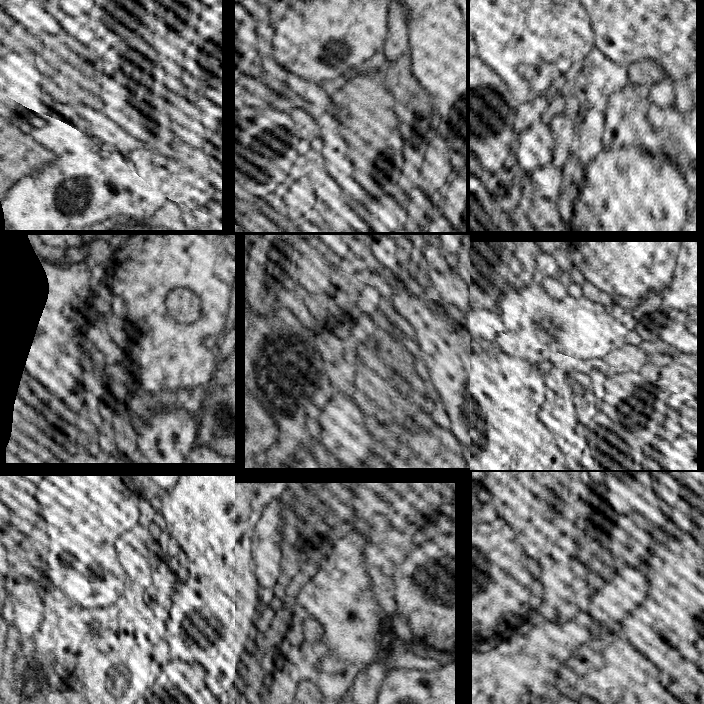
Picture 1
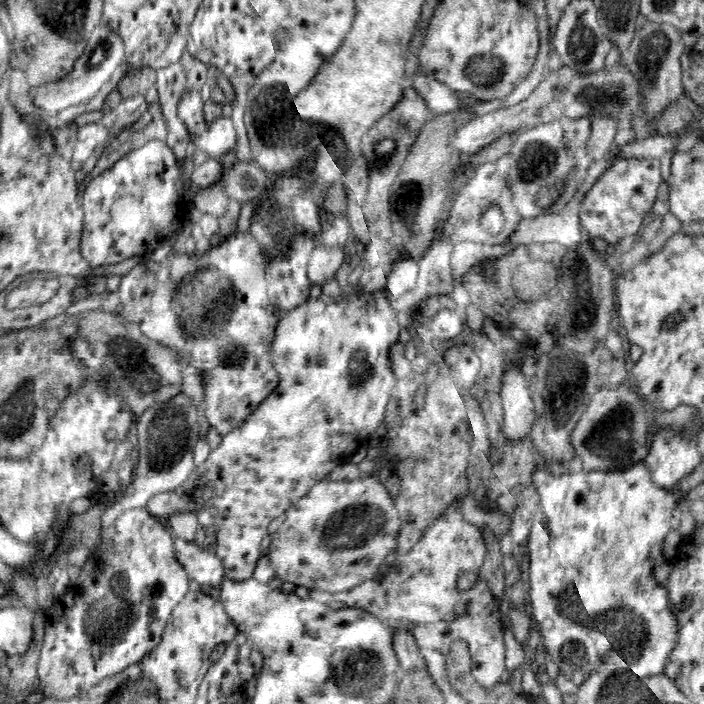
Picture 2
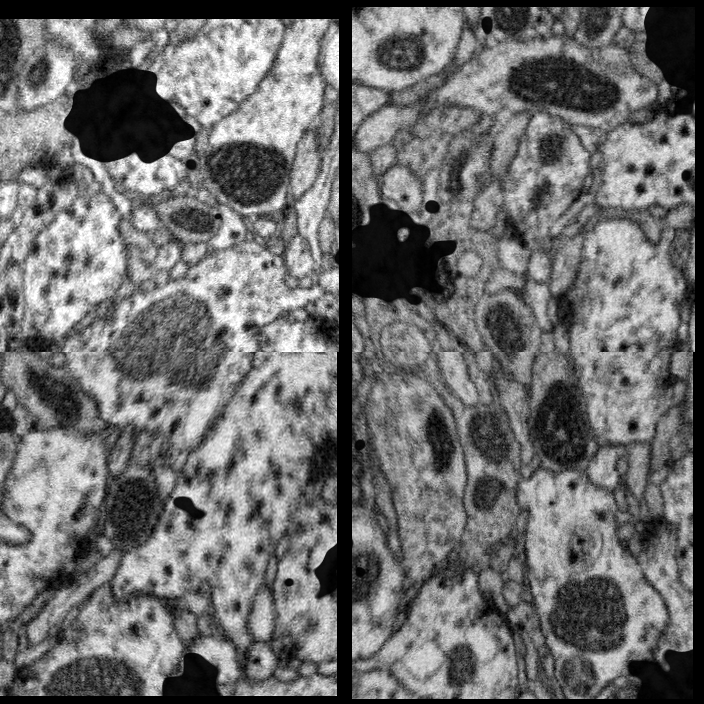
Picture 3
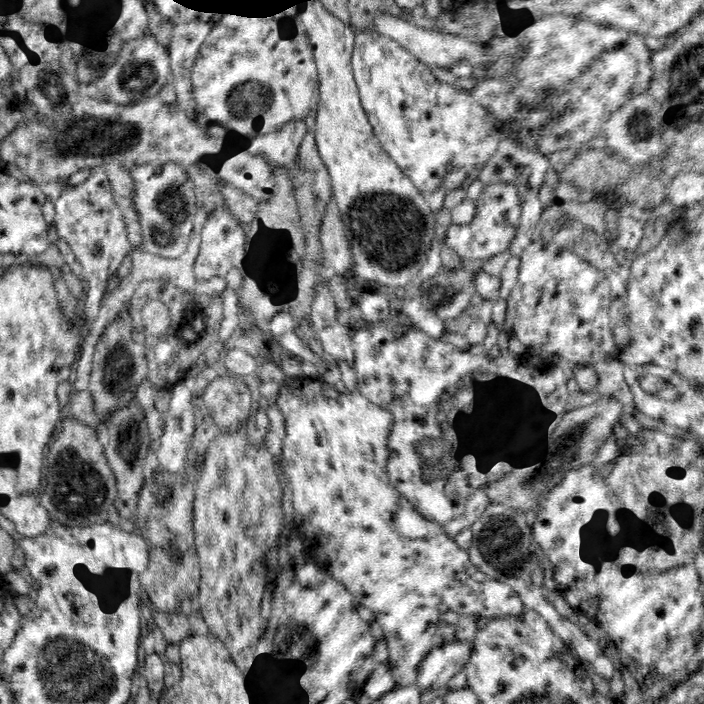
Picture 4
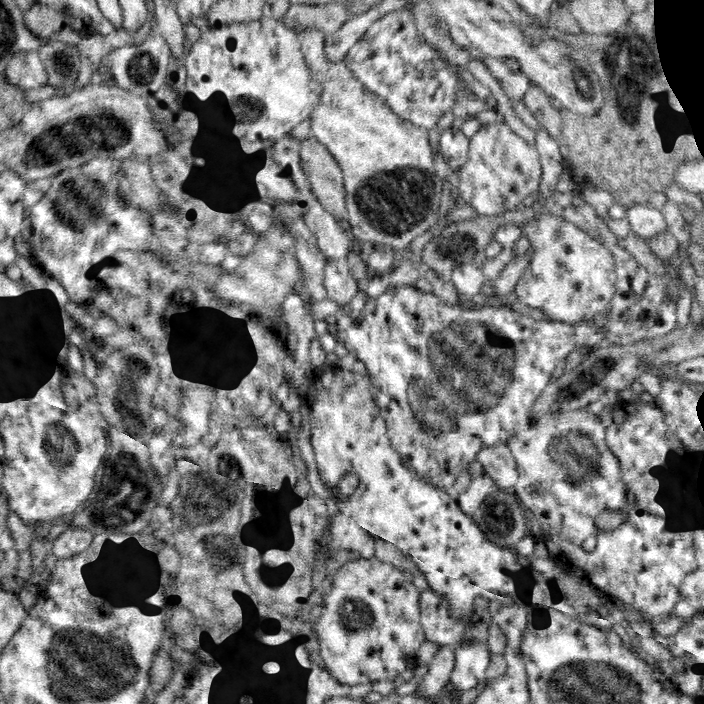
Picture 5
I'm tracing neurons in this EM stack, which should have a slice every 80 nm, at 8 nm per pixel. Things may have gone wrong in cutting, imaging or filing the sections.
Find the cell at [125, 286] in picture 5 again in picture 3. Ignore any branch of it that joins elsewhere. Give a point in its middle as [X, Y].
[486, 207]

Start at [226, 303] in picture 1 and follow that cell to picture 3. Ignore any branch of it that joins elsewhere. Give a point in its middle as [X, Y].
[623, 351]

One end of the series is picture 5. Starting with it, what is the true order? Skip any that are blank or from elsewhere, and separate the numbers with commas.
5, 3, 4, 2, 1

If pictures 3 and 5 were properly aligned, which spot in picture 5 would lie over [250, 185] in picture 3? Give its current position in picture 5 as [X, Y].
[389, 211]

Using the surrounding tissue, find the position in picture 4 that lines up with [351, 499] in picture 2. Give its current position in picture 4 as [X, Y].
[304, 611]

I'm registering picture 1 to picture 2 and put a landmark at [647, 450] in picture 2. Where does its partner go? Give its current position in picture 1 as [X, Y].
[191, 443]

